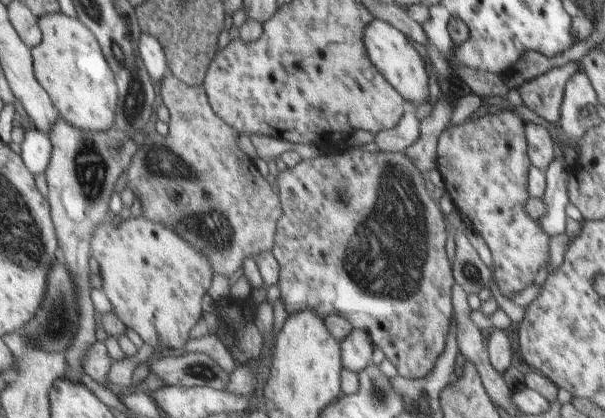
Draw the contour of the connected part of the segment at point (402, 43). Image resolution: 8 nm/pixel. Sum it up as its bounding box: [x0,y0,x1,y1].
[364,18,429,106]

